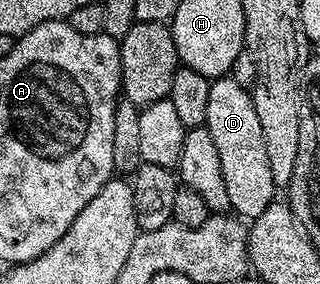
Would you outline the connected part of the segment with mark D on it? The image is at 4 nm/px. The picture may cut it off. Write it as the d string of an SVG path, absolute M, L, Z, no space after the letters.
M230 77L214 80L209 89L209 106L205 117L209 134L217 145L217 154L221 156L221 173L225 176L225 186L229 192L231 211L244 221L254 221L269 209L269 205L276 202L277 188L273 181L273 172L269 170L269 156L265 154L265 137L261 134L261 120L257 118L257 109L251 100L251 92L241 89L237 81Z

